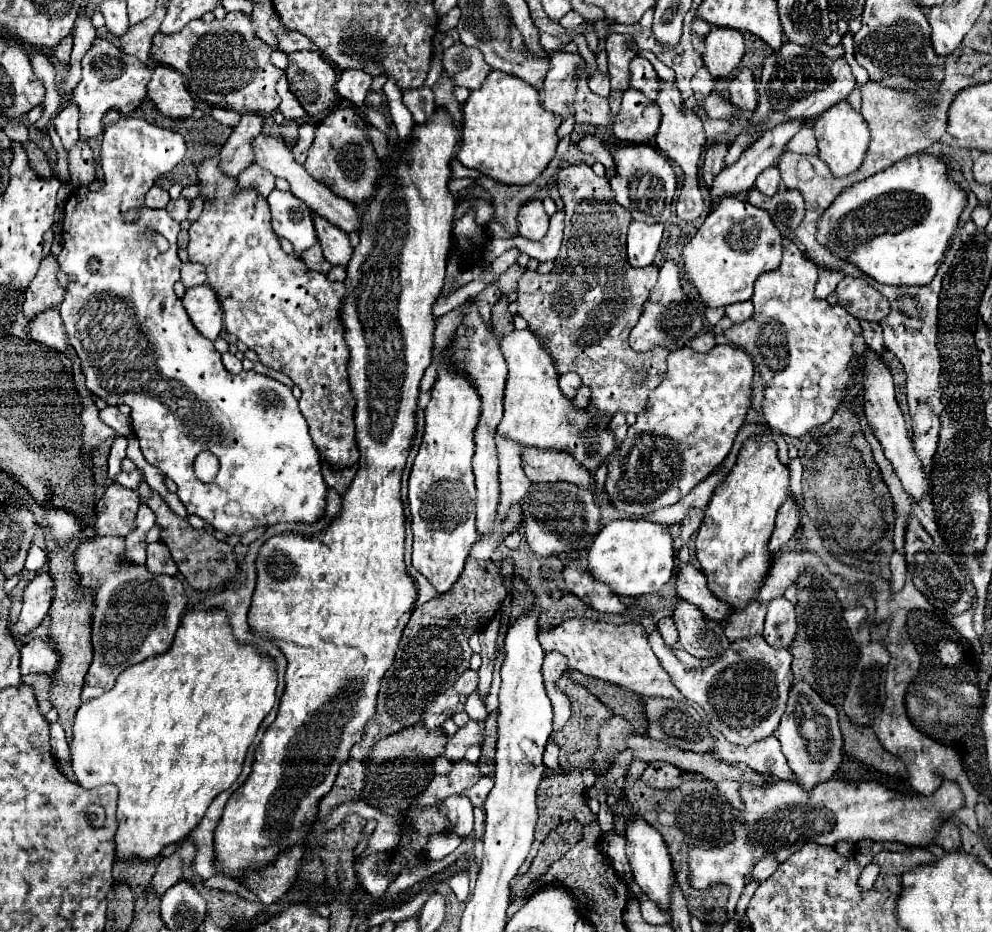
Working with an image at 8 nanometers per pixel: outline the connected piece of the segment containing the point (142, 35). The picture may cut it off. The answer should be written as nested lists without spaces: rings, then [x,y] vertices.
[[[157,5],[155,13],[145,19],[143,23],[137,23],[129,27],[129,31],[121,37],[121,49],[127,55],[135,55],[137,59],[149,61],[149,49],[151,49],[151,39],[159,31],[159,25],[167,13],[167,5]]]

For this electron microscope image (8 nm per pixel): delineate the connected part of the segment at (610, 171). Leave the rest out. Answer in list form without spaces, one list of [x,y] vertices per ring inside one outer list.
[[[585,135],[585,137],[579,141],[579,147],[581,147],[585,153],[597,157],[597,161],[605,165],[607,177],[613,177],[613,175],[615,175],[615,161],[613,161],[613,157],[609,155],[609,151],[603,147],[603,143],[601,143],[597,137]]]

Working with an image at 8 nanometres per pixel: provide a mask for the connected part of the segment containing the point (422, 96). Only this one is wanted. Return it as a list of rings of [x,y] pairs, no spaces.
[[[421,87],[419,91],[403,91],[403,103],[413,113],[415,123],[427,123],[431,113],[435,113],[435,97],[429,87]]]

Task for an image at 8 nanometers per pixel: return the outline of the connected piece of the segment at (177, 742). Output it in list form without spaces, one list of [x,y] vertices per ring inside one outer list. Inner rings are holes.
[[[191,611],[187,615],[183,615],[177,635],[173,639],[171,649],[165,655],[157,655],[155,659],[147,659],[147,663],[139,663],[135,667],[129,667],[127,671],[123,671],[123,675],[119,675],[115,687],[111,691],[107,691],[103,697],[93,699],[91,703],[83,703],[75,715],[75,725],[73,725],[73,737],[69,741],[69,753],[71,753],[71,767],[75,771],[77,781],[87,787],[99,787],[105,783],[113,783],[119,789],[119,807],[117,807],[117,835],[115,835],[115,859],[131,859],[131,857],[139,857],[139,859],[155,859],[157,855],[161,855],[161,851],[167,845],[179,845],[181,841],[185,841],[189,837],[189,833],[199,825],[199,821],[203,819],[207,807],[211,805],[211,801],[225,789],[229,789],[235,779],[241,775],[243,769],[243,761],[247,755],[249,745],[253,743],[259,725],[263,723],[263,719],[271,713],[273,705],[275,705],[275,687],[277,687],[277,673],[275,673],[275,661],[269,657],[263,657],[255,651],[255,647],[251,645],[239,645],[237,639],[231,635],[231,627],[227,627],[227,619],[223,615],[223,611]]]

